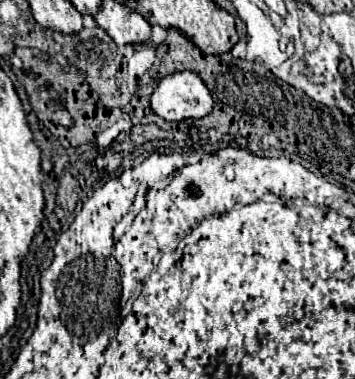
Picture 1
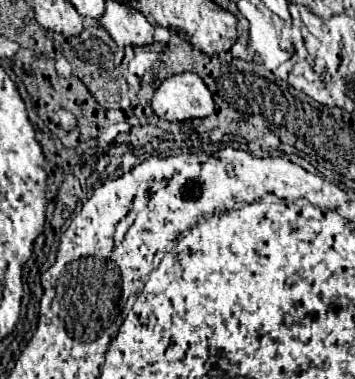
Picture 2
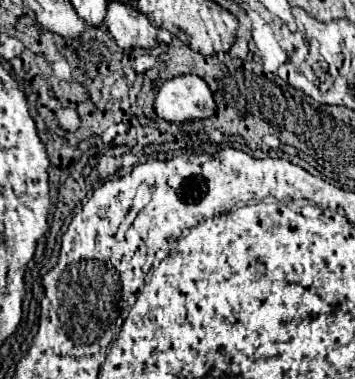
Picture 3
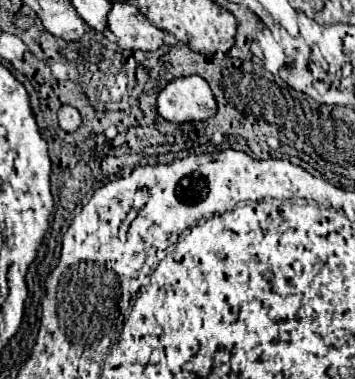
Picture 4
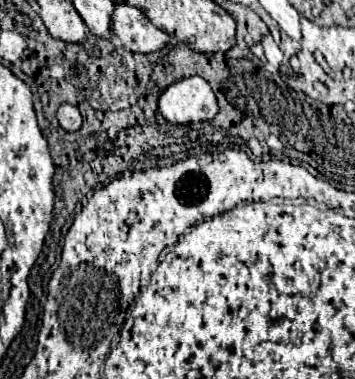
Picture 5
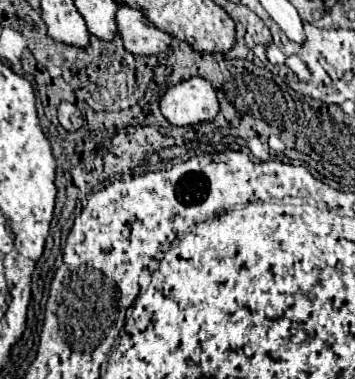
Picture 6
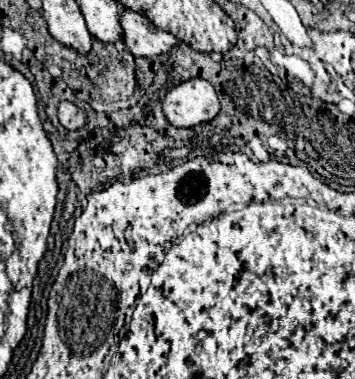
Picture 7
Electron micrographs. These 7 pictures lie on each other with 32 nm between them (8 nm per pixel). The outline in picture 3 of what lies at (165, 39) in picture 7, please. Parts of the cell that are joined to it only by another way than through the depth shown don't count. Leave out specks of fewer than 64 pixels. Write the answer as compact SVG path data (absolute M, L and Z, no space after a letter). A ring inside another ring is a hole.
M108 2L104 26L120 48L156 46L156 28L148 22L148 18L142 12L138 12L132 6L124 6L120 2Z

